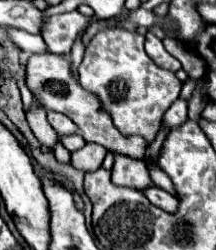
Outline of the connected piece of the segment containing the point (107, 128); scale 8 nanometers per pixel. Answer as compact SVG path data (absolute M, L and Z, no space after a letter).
M32 55L28 59L26 69L28 69L26 85L32 91L32 95L38 95L38 99L42 99L42 105L46 109L54 109L58 113L68 115L78 125L78 129L80 129L78 133L84 137L86 143L98 143L106 151L120 153L120 155L126 155L130 159L142 159L144 157L146 139L138 137L138 135L122 135L116 129L110 113L102 111L100 99L94 93L82 89L80 83L74 79L72 63L66 55Z

